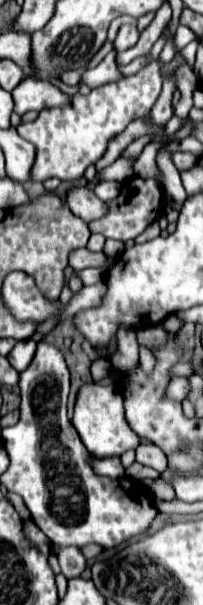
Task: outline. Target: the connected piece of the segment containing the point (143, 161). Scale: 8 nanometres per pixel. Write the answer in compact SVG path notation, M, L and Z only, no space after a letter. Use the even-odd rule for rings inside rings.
M154 141L154 143L148 143L146 147L144 147L144 151L140 153L140 157L136 159L136 163L134 163L134 173L136 175L140 175L140 177L154 177L154 179L158 179L160 183L162 183L162 177L160 177L160 171L158 171L158 167L156 167L156 151L158 151L158 147L162 147L165 144L170 143L171 141Z

